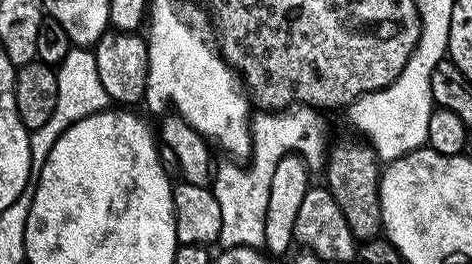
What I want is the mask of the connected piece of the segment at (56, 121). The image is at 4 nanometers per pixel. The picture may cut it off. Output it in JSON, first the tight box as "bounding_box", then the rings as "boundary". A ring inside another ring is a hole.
{"bounding_box":[28,47,110,187],"boundary":[[[73,47],[68,52],[66,59],[56,69],[58,79],[58,104],[54,106],[54,115],[50,115],[46,127],[38,127],[31,130],[28,142],[30,143],[30,155],[32,166],[30,167],[29,186],[35,187],[42,175],[42,167],[46,163],[46,155],[50,155],[50,147],[58,143],[58,139],[78,119],[86,119],[90,115],[100,113],[109,108],[110,99],[106,95],[106,87],[102,87],[102,79],[98,79],[98,63],[95,52],[88,47]]]}

